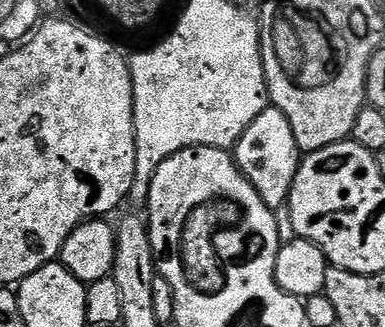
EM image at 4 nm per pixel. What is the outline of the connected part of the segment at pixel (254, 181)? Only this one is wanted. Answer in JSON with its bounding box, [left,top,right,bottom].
[234,106,302,209]

